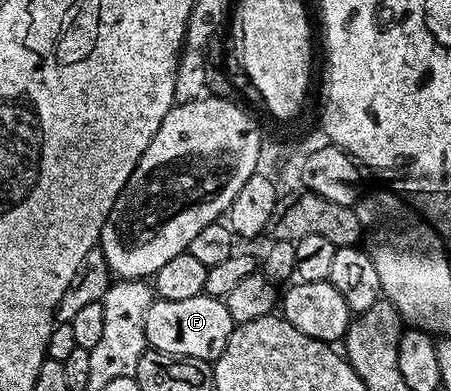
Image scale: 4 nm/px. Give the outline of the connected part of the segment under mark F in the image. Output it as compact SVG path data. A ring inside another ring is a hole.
M206 294L197 298L184 298L182 302L155 298L144 320L144 330L150 347L165 354L208 362L219 359L236 327L235 319L229 314L226 303L222 299Z

